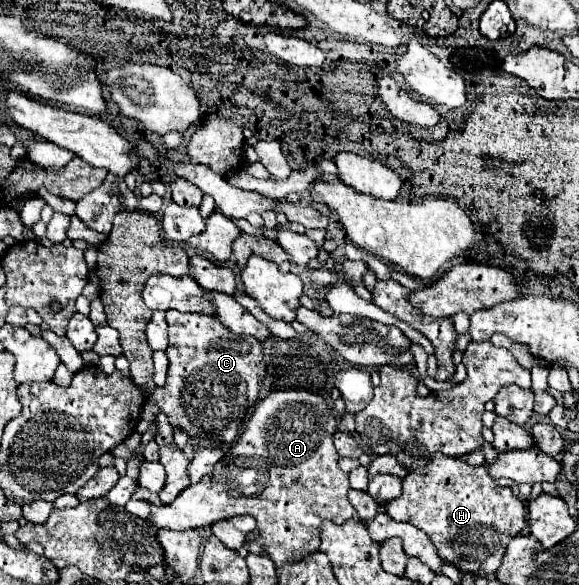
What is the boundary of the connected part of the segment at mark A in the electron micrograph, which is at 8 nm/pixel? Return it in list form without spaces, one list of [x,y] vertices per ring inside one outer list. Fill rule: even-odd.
[[[306,389],[272,391],[268,397],[258,401],[252,417],[248,419],[246,431],[228,447],[224,459],[216,465],[216,469],[200,483],[184,489],[174,503],[162,507],[150,505],[150,521],[158,529],[186,531],[208,527],[214,521],[222,521],[234,515],[252,515],[258,521],[260,529],[260,553],[266,553],[276,567],[282,567],[290,561],[300,561],[318,549],[320,525],[324,521],[342,525],[342,521],[354,517],[354,507],[348,501],[348,473],[338,467],[340,455],[332,443],[336,429],[336,413],[328,407],[322,395]]]

